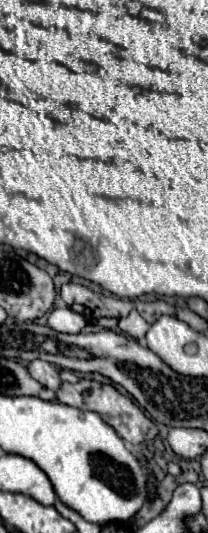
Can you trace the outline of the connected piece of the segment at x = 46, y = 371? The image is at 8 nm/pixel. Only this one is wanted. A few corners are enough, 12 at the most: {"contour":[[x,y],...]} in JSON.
{"contour":[[34,360],[28,370],[42,386],[58,390],[60,370],[44,360]]}

